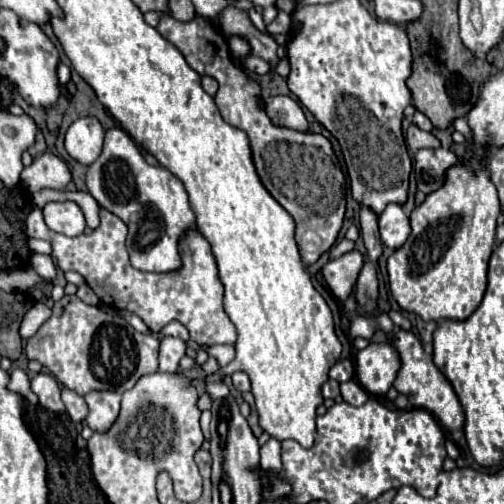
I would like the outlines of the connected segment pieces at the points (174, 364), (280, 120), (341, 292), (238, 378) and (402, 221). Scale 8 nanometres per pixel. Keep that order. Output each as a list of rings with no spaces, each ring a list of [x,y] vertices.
[[[165,337],[159,349],[159,371],[161,373],[177,373],[179,361],[185,357],[185,341],[179,337]]]
[[[277,95],[267,103],[267,113],[277,125],[285,125],[297,131],[307,129],[307,119],[301,105],[289,95]]]
[[[349,251],[349,253],[341,255],[339,259],[329,261],[321,273],[323,273],[329,289],[333,291],[333,295],[337,299],[345,301],[353,293],[361,267],[363,267],[363,255],[359,251]]]
[[[235,371],[233,373],[233,385],[237,391],[249,391],[251,389],[251,381],[249,381],[249,375],[245,375],[245,371]]]
[[[391,203],[381,215],[379,215],[379,233],[381,241],[389,249],[399,249],[407,237],[409,237],[409,217],[403,213],[401,205]]]

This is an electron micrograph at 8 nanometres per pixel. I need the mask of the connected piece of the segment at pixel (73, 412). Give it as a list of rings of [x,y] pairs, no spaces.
[[[61,389],[61,399],[63,399],[63,403],[65,403],[65,409],[67,409],[69,417],[71,417],[75,423],[85,421],[89,409],[87,409],[87,405],[85,405],[85,401],[83,401],[81,395],[73,393],[71,389]]]

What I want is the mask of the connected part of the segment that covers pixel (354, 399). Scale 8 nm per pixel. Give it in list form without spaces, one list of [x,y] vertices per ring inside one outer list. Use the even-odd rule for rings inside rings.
[[[351,379],[341,383],[341,397],[351,405],[363,405],[369,399],[369,393],[365,391],[365,387],[361,387],[357,381]]]

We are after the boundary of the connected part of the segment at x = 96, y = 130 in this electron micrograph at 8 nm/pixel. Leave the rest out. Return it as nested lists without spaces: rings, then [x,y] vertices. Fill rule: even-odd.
[[[83,117],[69,125],[65,135],[67,153],[81,165],[91,165],[103,147],[105,129],[95,117]]]

